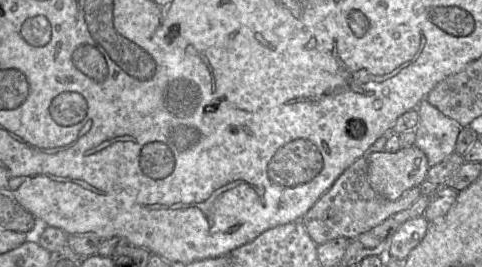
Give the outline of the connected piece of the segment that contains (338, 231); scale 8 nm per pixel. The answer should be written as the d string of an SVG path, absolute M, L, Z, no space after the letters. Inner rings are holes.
M364 154L344 170L332 187L303 216L302 223L317 246L337 237L353 239L390 216L406 210L421 196L419 187L407 190L394 201L377 194L369 182L368 156Z

